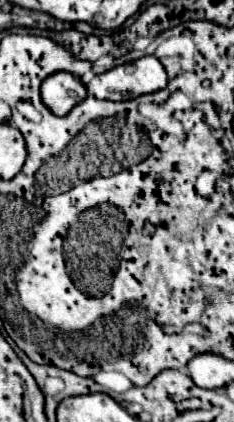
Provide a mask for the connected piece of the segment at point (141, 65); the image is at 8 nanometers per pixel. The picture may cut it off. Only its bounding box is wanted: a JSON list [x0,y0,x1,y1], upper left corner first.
[87,56,167,100]

